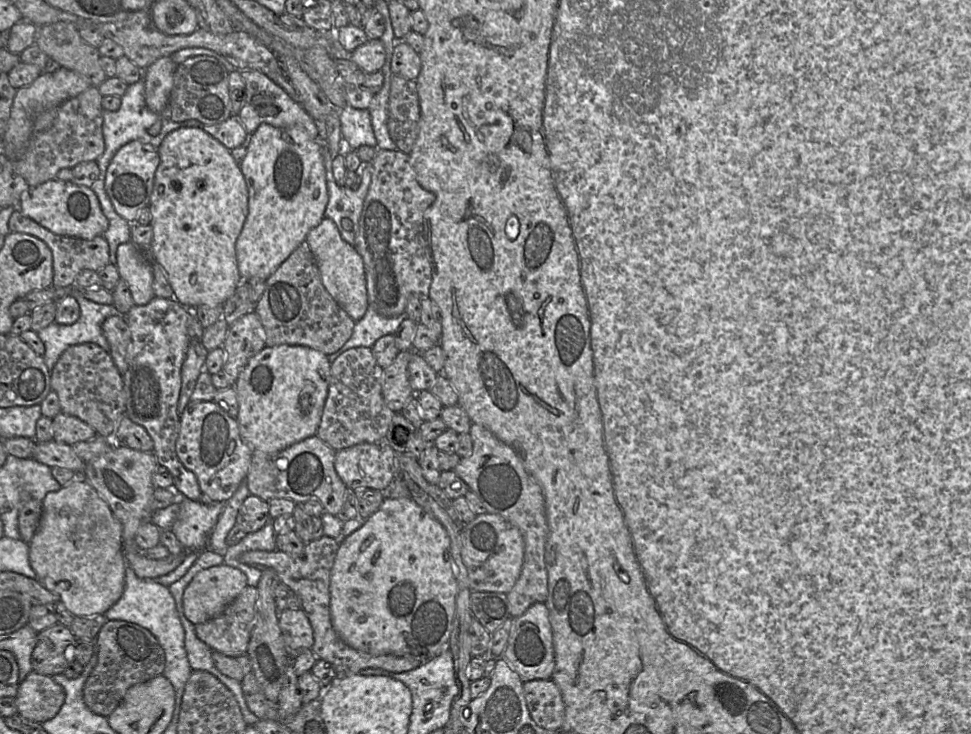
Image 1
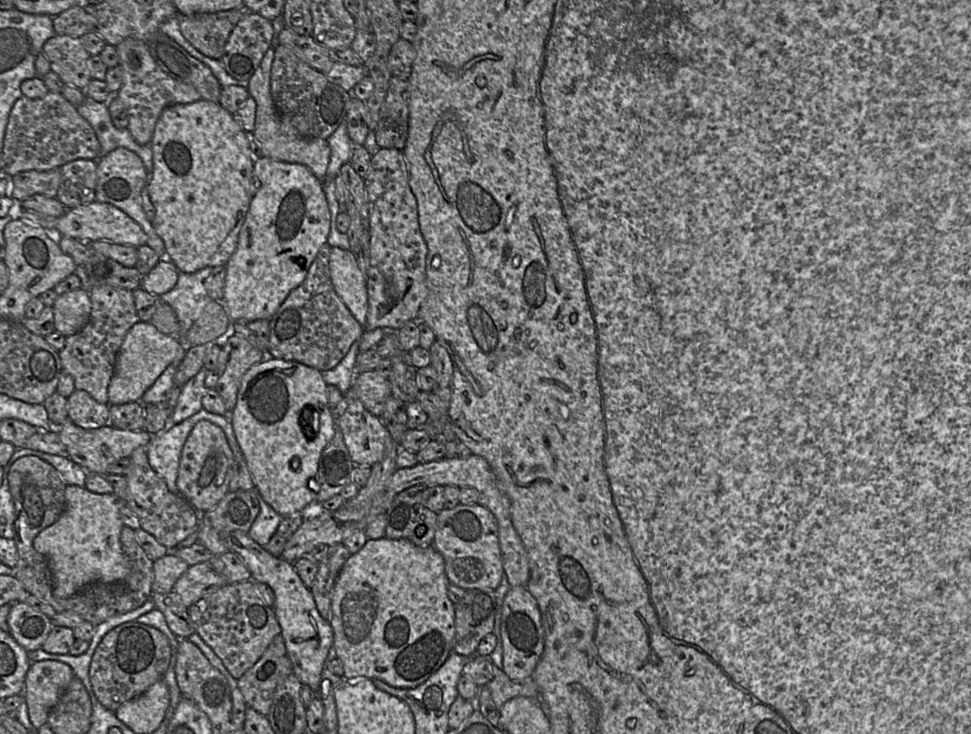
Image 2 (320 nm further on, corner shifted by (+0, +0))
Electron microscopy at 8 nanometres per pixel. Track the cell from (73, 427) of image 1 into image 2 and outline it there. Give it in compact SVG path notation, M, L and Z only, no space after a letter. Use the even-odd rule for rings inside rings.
M75 389L67 398L68 419L84 429L110 424L110 404L97 402L88 392Z

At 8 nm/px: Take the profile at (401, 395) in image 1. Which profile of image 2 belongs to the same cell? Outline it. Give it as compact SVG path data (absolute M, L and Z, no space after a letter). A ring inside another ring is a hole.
M367 371L356 374L354 388L363 406L373 415L381 417L392 390L390 382L378 371Z

